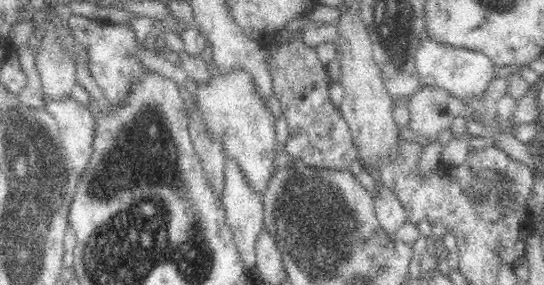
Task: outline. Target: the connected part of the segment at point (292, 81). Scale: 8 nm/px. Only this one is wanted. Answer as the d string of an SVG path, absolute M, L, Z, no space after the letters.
M301 38L281 43L279 47L272 61L265 56L265 63L272 77L272 93L280 101L288 122L286 152L293 160L312 168L348 170L354 160L359 160L359 149L339 108L329 99L331 80L325 66L317 59L315 49L305 45Z

